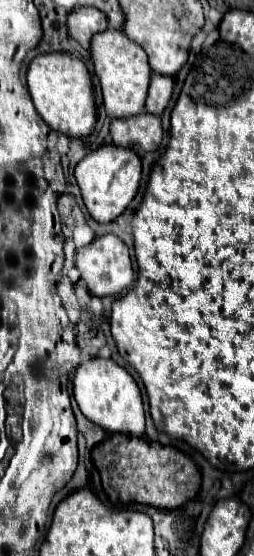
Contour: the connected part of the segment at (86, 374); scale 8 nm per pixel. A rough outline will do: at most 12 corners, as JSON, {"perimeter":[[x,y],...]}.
{"perimeter":[[112,359],[76,369],[80,411],[112,433],[144,435],[144,403]]}

